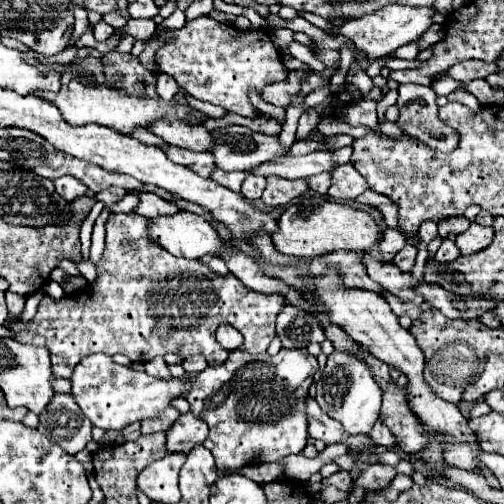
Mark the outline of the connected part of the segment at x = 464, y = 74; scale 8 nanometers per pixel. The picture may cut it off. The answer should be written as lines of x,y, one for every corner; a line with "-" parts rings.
464,60
460,64
454,64
454,68
448,68
446,74
450,74
454,80
466,84
476,78
486,78
492,72
498,72
498,62
482,62
482,60

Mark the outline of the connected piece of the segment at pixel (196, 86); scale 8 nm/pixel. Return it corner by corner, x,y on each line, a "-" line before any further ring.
200,16
188,20
180,30
166,32
164,36
172,38
156,52
160,72
172,76
184,88
184,92
188,92
196,100
222,106
224,110
240,116
256,118
256,114
260,114
248,102
250,88
262,92
264,86
280,82
288,74
270,36
262,30
242,32
234,26
220,24
214,18

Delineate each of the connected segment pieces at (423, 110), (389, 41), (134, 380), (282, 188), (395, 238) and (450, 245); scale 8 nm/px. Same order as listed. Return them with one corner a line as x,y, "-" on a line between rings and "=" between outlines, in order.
400,84
398,88
398,126
404,134
410,134
434,150
452,152
458,146
458,134
440,122
436,92
430,86
=
388,4
380,10
376,10
374,14
366,14
358,20
348,20
348,24
338,28
338,32
342,36
350,38
356,44
356,48
366,54
368,60
376,60
376,58
388,56
402,44
416,42
432,24
434,12
436,12
434,8
410,8
410,6
402,6
402,4
=
102,352
90,354
84,360
80,360
74,368
70,382
72,382
72,396
80,406
80,410
84,412
84,416
94,426
104,430
122,430
132,422
158,416
164,408
170,406
174,398
178,398
180,394
186,392
186,388
190,388
190,384
178,378
164,382
154,376
148,376
146,372
136,372
128,366
120,366
=
270,176
266,180
268,186
262,194
262,202
268,206
284,206
308,190
304,180
282,180
276,176
=
386,228
382,232
380,244
378,244
378,252
382,256
382,262
388,264
394,260
394,256
404,248
406,244
406,236
402,236
402,232
398,232
396,228
=
444,240
442,242
442,246
438,248
438,252
436,252
436,260
438,262
452,262
452,260
456,260
460,256
460,252
458,252
458,248
456,248
456,244
452,242
452,240

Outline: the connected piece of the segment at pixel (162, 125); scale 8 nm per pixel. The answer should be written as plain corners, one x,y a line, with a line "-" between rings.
158,120
152,132
160,136
164,142
178,148
188,148
194,152
204,152
214,148
214,138
208,128
204,126
186,128
186,124
176,124
176,122
178,120

